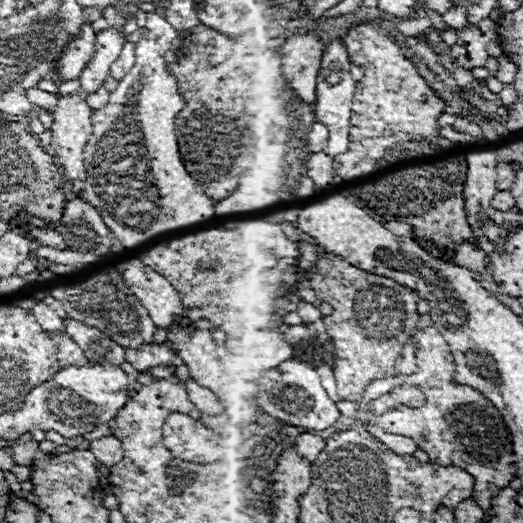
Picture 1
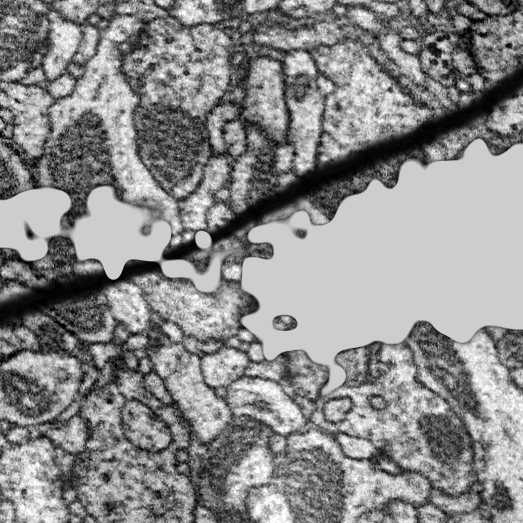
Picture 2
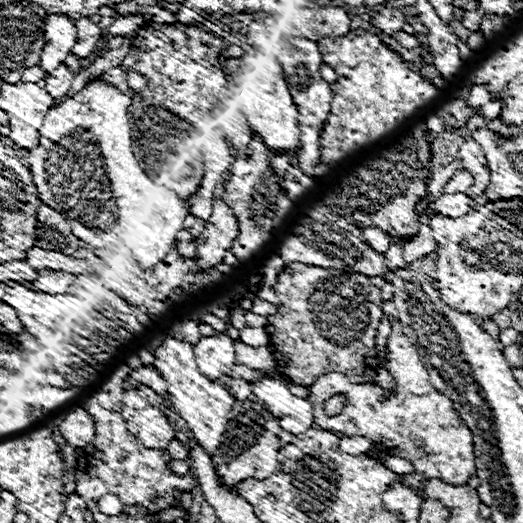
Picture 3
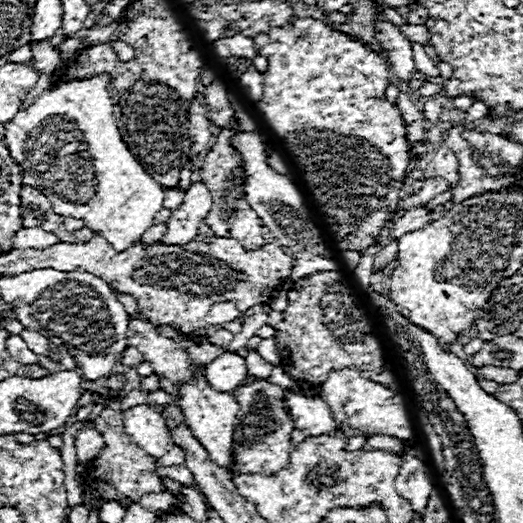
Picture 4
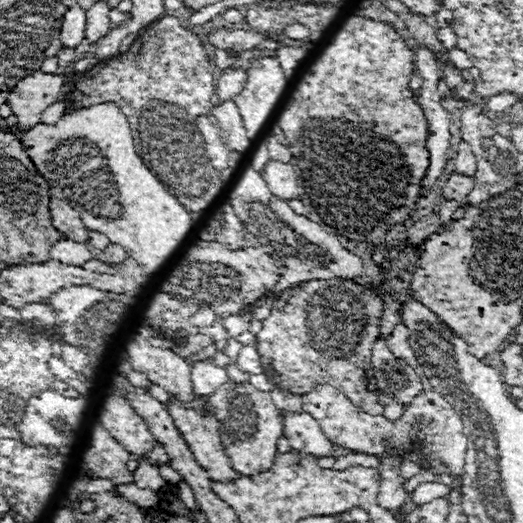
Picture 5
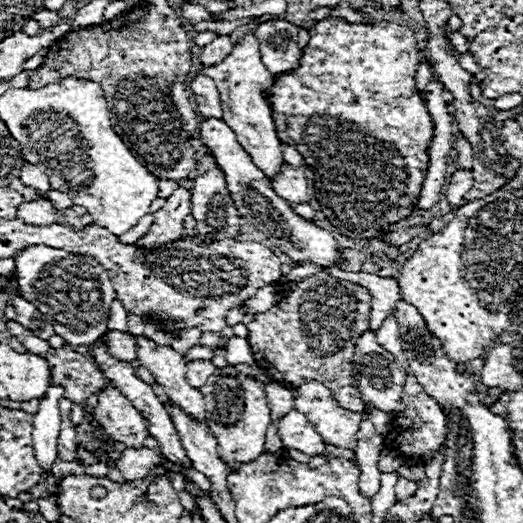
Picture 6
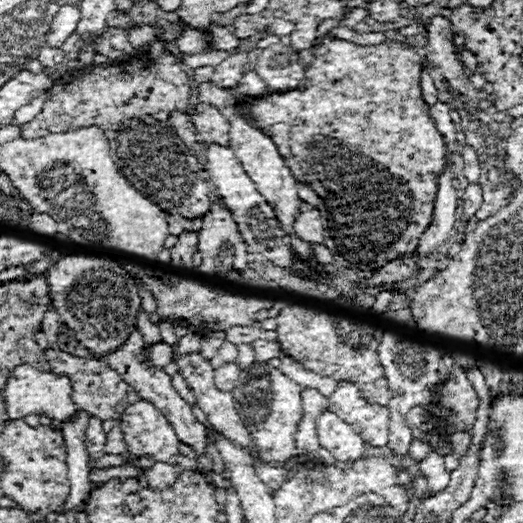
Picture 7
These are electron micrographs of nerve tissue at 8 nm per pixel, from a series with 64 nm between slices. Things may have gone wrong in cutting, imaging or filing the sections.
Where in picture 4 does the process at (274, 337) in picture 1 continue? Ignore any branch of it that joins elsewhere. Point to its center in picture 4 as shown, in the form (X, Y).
(227, 372)

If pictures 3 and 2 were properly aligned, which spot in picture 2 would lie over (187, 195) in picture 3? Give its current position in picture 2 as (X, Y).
(184, 204)

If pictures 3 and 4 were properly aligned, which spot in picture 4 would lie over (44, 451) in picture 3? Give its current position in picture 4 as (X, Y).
(49, 467)

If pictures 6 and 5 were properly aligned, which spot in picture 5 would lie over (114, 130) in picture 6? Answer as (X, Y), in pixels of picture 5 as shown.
(138, 162)

